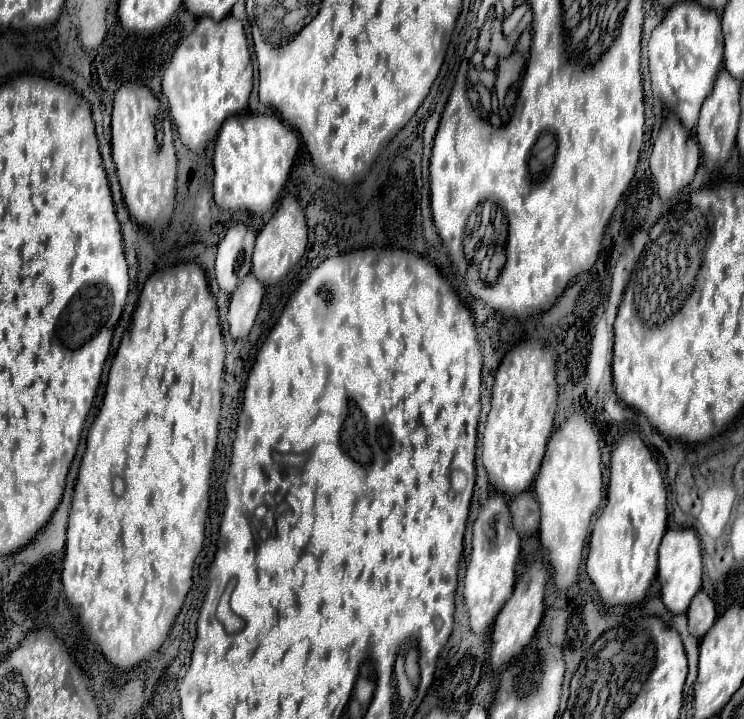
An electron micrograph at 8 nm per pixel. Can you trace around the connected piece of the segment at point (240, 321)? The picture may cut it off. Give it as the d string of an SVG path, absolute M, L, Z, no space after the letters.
M252 272L234 290L234 296L230 300L228 324L230 324L230 334L236 340L246 338L250 334L262 304L262 296L264 296L264 284Z

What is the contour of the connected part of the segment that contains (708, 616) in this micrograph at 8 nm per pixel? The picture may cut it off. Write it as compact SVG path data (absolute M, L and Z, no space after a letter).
M700 590L698 596L694 596L694 600L690 602L690 608L688 608L686 616L688 616L690 632L696 638L702 638L716 620L716 606L714 606L712 598L706 592Z

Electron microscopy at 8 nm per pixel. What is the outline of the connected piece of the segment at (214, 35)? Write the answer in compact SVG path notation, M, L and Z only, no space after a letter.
M202 16L194 32L176 48L162 76L162 92L168 98L170 114L178 126L180 140L192 152L200 152L208 142L214 142L222 122L228 116L240 114L248 108L250 90L250 52L244 26L234 16L226 16L220 22Z

